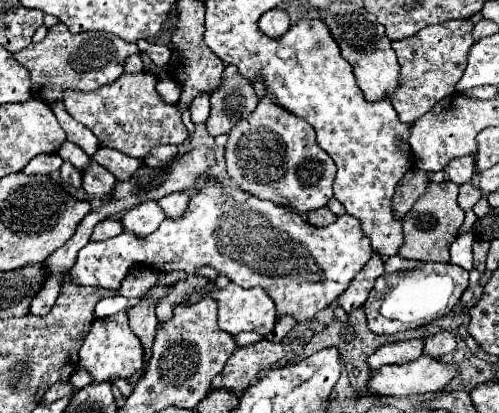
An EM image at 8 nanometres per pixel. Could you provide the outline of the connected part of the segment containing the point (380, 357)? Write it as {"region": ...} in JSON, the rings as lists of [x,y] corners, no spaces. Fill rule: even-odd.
{"region":[[[412,338],[412,340],[404,340],[404,342],[392,342],[386,344],[382,348],[378,348],[370,358],[370,370],[378,370],[384,364],[406,364],[412,362],[416,358],[420,358],[424,352],[424,340],[422,338]]]}

